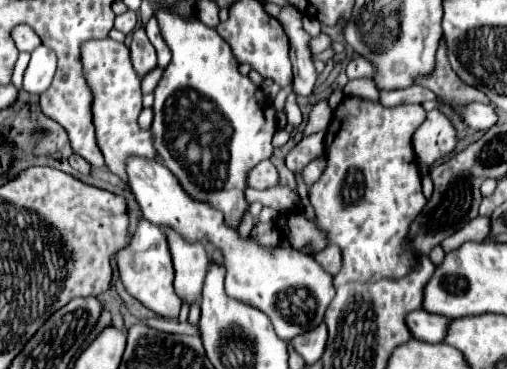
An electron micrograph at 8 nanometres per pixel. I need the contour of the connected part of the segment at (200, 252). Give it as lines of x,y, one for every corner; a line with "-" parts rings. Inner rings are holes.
161,227
175,267
175,293
189,307
201,299
201,287
207,273
207,251
203,243
189,243
171,227

